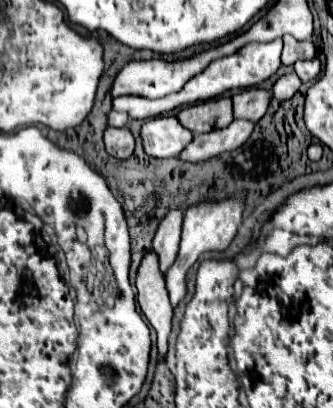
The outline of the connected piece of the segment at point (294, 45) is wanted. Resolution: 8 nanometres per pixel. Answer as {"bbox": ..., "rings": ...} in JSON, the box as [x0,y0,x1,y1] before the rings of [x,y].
{"bbox":[282,36,316,66],"rings":[[[284,36],[284,50],[282,50],[282,64],[292,66],[296,60],[304,58],[314,58],[316,56],[316,46],[312,40],[294,40],[292,36]]]}

